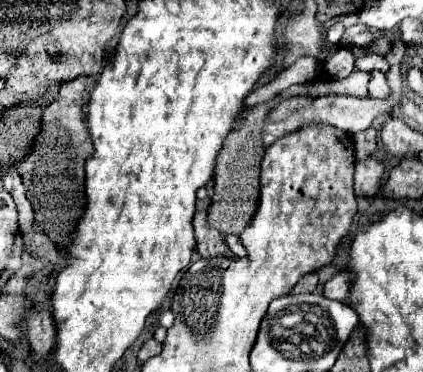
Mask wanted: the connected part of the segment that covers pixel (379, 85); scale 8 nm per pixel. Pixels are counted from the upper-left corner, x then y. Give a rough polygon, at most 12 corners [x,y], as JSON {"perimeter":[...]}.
{"perimeter":[[371,72],[369,96],[389,98],[387,86],[383,72]]}

